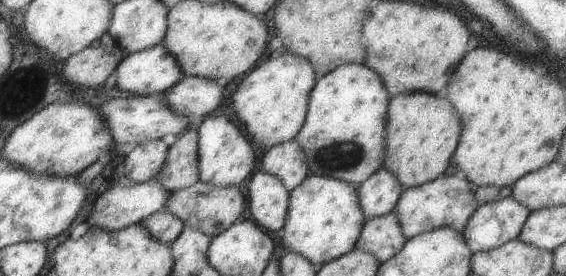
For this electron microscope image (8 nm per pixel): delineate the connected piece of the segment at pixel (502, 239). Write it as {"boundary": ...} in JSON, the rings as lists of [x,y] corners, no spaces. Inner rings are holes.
{"boundary":[[[512,196],[488,202],[477,207],[461,234],[473,253],[500,248],[518,239],[530,212]]]}

